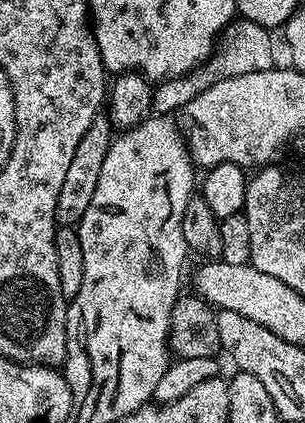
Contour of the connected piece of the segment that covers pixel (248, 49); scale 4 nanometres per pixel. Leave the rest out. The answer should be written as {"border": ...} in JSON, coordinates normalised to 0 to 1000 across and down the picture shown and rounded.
{"border":[[[780,40],[754,52],[744,69],[734,71],[718,113],[702,116],[695,132],[675,147],[662,147],[643,165],[626,165],[587,184],[551,182],[511,196],[508,210],[498,215],[498,258],[518,272],[554,274],[590,262],[616,241],[633,241],[652,217],[692,208],[692,199],[705,199],[738,182],[797,180],[810,170],[862,170],[898,163],[895,87],[898,83],[885,73],[869,71],[849,57]]]}

